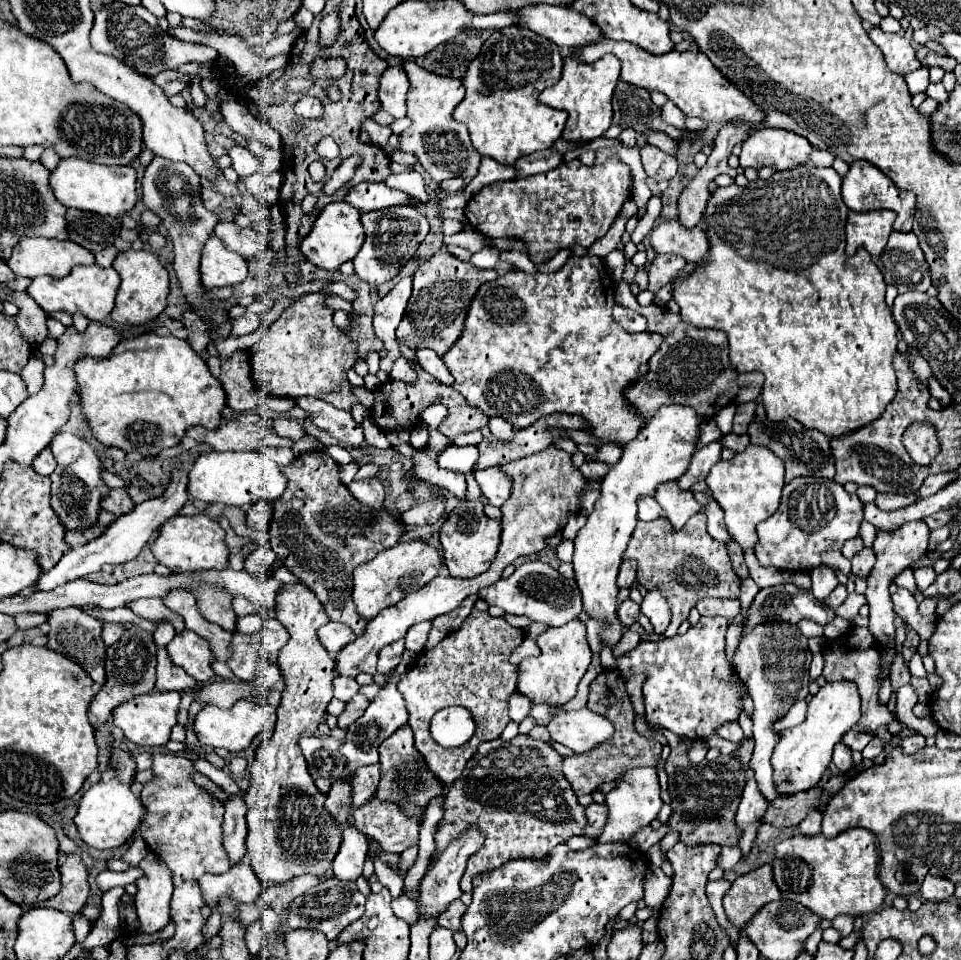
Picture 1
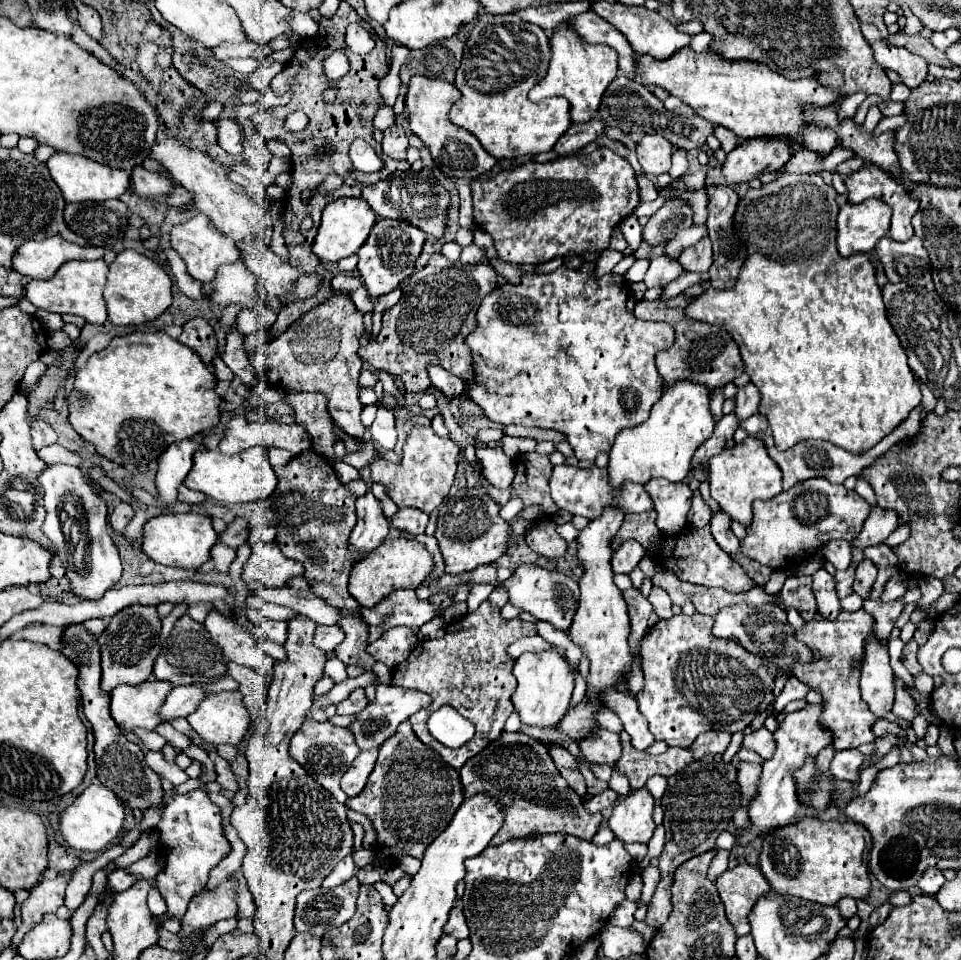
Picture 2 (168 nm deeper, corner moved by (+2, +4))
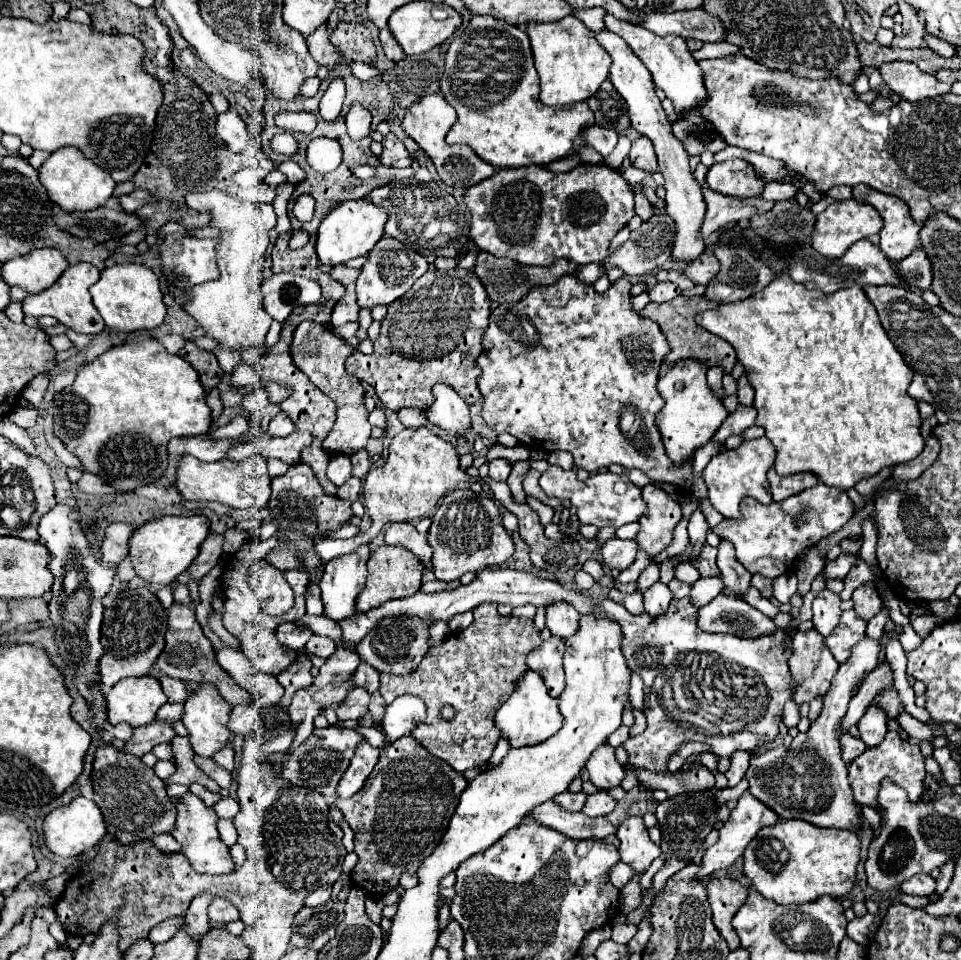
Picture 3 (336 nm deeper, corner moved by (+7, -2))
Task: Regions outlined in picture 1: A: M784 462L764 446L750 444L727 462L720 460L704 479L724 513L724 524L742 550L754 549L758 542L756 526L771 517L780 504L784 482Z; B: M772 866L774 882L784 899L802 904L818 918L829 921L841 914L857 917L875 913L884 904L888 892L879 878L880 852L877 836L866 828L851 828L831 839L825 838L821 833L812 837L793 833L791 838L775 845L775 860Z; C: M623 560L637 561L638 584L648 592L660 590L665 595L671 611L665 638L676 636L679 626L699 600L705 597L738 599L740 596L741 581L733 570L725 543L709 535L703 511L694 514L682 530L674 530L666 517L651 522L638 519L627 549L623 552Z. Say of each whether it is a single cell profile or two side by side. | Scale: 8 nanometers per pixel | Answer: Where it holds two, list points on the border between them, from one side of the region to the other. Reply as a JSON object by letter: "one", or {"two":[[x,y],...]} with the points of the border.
{"A":"one","B":"one","C":"one"}

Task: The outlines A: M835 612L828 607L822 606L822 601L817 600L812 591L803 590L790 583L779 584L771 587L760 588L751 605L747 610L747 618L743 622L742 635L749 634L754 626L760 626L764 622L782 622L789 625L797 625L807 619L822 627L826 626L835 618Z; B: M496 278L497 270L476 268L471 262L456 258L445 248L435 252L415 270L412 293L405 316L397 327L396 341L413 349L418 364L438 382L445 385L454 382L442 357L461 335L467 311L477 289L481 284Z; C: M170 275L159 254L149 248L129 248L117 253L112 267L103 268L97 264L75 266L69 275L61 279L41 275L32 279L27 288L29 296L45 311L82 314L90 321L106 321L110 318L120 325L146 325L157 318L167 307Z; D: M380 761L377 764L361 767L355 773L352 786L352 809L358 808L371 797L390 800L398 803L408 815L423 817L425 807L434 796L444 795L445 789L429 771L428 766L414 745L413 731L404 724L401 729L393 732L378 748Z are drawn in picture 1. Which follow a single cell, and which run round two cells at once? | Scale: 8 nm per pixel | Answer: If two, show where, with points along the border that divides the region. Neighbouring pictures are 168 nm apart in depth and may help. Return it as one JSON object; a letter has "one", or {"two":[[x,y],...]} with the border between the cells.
{"A":"one","B":{"two":[[413,349],[429,347],[442,356]]},"C":{"two":[[111,267],[118,273],[119,284],[109,317]]},"D":{"two":[[379,763],[380,779],[374,794]]}}

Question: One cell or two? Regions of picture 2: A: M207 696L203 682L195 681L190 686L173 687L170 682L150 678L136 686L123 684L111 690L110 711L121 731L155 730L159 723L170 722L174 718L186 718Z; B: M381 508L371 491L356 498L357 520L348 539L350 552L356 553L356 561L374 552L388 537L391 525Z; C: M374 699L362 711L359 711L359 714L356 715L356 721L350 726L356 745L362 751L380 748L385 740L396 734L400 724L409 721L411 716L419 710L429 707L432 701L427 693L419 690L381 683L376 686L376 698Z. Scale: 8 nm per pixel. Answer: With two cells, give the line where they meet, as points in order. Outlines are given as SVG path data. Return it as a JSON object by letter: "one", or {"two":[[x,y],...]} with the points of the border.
{"A":{"two":[[173,687],[157,710],[157,717],[160,722]]},"B":"one","C":"one"}

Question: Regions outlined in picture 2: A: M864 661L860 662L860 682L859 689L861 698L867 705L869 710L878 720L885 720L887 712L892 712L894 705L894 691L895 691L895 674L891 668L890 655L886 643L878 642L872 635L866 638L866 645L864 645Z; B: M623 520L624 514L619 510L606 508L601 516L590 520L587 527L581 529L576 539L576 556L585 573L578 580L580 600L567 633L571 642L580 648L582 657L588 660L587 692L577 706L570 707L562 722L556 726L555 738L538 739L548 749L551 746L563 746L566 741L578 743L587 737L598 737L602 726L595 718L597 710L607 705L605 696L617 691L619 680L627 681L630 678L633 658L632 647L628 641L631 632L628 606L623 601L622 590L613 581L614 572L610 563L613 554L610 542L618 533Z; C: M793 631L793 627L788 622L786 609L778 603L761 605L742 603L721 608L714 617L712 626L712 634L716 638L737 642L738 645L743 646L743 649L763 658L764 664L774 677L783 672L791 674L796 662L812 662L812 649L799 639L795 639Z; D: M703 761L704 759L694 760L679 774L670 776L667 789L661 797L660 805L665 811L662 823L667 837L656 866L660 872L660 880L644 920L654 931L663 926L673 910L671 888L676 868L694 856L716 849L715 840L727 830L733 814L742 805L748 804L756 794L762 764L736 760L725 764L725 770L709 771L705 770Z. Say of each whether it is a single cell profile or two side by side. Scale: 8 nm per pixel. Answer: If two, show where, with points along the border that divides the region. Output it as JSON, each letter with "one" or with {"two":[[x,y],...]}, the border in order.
{"A":"one","B":"one","C":"one","D":{"two":[[735,762],[736,782],[743,804]]}}

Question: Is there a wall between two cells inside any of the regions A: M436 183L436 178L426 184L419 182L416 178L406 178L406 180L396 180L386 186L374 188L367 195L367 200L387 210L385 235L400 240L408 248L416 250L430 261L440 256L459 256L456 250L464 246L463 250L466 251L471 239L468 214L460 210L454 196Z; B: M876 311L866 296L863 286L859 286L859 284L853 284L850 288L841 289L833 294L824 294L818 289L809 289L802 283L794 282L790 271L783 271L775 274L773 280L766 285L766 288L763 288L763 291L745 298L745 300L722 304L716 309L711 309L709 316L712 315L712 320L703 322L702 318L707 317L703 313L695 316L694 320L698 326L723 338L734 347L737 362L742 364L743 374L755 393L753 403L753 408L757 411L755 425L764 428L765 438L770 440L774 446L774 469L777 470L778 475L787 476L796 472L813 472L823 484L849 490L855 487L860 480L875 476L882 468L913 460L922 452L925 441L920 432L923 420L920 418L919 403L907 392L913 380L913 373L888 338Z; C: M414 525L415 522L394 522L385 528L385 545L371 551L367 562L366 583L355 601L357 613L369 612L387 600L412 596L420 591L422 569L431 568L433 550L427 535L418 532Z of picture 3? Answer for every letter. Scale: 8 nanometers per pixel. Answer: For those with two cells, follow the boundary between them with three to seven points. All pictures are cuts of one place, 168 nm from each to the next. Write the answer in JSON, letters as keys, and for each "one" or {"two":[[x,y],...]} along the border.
{"A":"one","B":"one","C":{"two":[[385,545],[401,545],[409,549],[425,566]]}}

